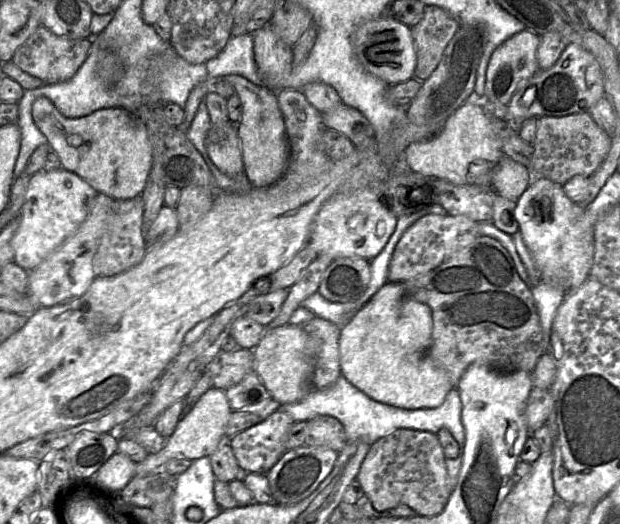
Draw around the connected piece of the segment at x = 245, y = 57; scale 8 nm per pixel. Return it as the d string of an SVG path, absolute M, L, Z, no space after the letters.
M242 33L232 36L218 56L206 63L207 75L211 79L227 75L238 75L248 81L263 85L254 59L254 34Z

